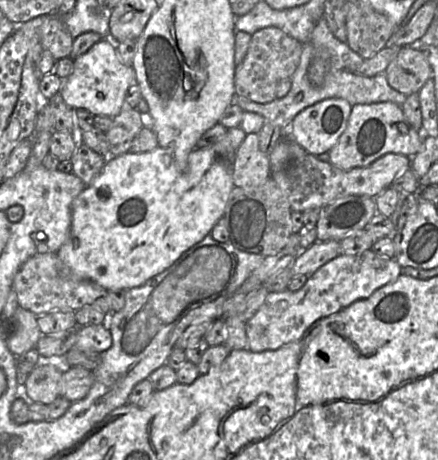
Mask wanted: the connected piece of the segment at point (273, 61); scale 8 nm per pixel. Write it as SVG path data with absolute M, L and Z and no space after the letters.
M266 27L251 35L251 41L243 62L236 66L235 96L256 103L269 103L276 99L278 84L291 79L296 71L303 44L277 27Z

